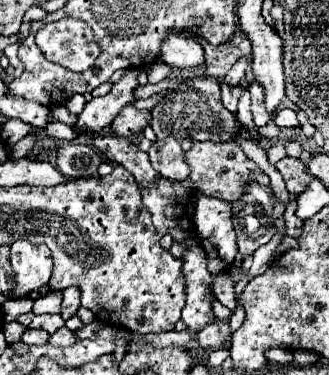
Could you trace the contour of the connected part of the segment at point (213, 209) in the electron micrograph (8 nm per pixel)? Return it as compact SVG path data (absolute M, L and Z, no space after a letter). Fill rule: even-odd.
M201 196L195 206L199 244L207 252L207 270L217 276L225 272L237 254L237 240L231 222L231 204Z

